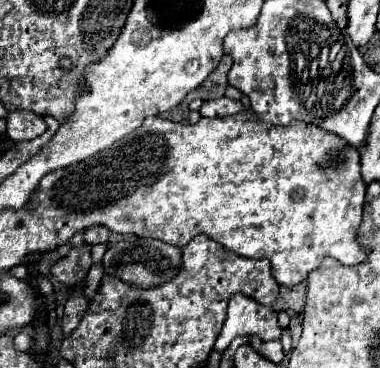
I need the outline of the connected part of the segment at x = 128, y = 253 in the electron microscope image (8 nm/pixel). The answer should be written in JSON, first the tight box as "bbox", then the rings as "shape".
{"bbox":[104,237,182,287],"shape":[[[142,237],[122,239],[114,245],[110,245],[104,255],[104,271],[106,273],[116,275],[118,279],[124,279],[128,283],[144,285],[144,287],[160,285],[160,283],[172,279],[172,275],[176,275],[176,269],[180,267],[180,263],[182,263],[180,261],[180,247],[168,245],[158,239],[142,239]]]}

